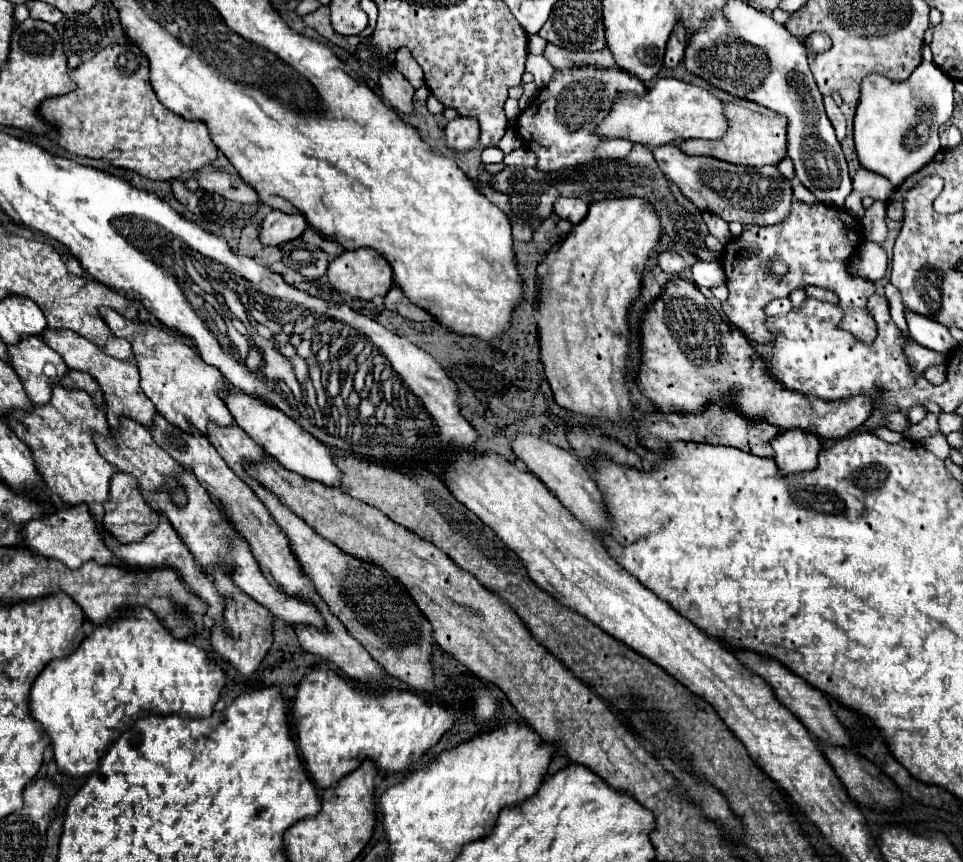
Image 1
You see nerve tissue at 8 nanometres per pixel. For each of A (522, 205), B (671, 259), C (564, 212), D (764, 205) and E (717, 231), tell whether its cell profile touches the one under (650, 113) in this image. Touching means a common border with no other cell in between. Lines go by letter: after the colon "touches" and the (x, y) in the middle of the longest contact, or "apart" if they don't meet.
A: touches (643, 144)
B: apart
C: apart
D: touches (663, 144)
E: apart

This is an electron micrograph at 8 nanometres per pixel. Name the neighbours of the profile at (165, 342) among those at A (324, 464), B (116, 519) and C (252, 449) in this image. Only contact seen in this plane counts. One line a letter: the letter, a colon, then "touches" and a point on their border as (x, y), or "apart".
A: touches (226, 403)
B: apart
C: touches (217, 425)

